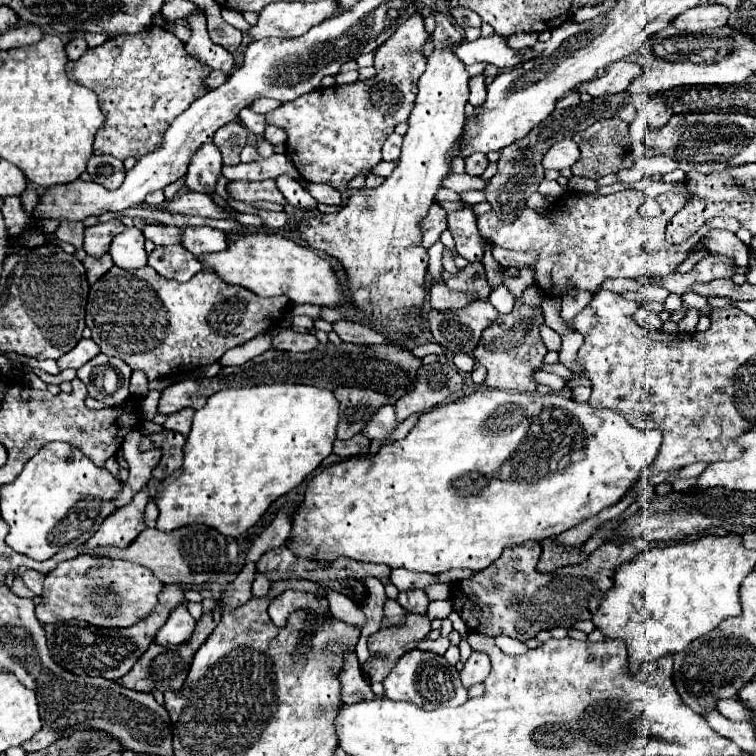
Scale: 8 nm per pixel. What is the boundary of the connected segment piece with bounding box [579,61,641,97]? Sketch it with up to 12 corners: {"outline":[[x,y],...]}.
{"outline":[[615,61],[603,77],[581,83],[593,97],[621,93],[639,75],[633,61]]}

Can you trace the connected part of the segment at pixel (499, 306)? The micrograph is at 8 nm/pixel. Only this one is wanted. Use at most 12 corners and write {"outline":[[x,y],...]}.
{"outline":[[503,285],[491,291],[489,303],[511,313],[515,299]]}

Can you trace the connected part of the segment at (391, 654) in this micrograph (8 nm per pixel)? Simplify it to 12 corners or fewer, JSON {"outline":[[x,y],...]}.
{"outline":[[407,613],[403,625],[369,637],[371,657],[361,669],[383,681],[403,653],[431,631],[427,613]]}

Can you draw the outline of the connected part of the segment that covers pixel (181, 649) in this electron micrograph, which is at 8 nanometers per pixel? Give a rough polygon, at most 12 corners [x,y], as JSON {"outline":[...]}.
{"outline":[[207,613],[189,643],[151,643],[117,683],[179,691],[195,651],[215,629]]}

